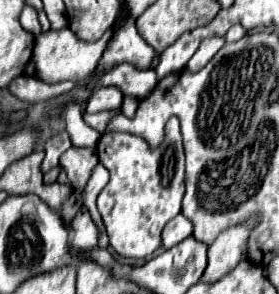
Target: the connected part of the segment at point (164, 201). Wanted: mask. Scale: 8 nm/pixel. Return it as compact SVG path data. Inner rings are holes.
M171 117L165 127L165 141L157 151L151 151L147 141L131 135L131 133L103 133L99 141L99 161L109 169L111 179L103 187L103 191L97 195L97 209L101 217L105 219L107 233L109 233L109 243L111 247L123 255L123 257L147 257L159 249L159 235L161 229L169 219L173 219L181 211L181 199L185 193L185 151L183 151L183 141L181 141L181 129L179 129L179 119Z

